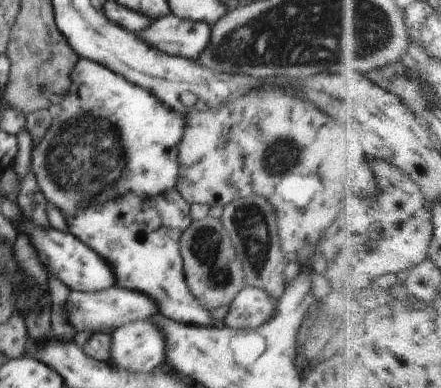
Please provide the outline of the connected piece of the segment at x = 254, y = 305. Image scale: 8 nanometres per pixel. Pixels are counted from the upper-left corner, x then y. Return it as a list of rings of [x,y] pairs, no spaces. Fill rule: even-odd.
[[[245,286],[232,299],[225,325],[235,330],[256,328],[273,315],[277,300],[261,288]]]

